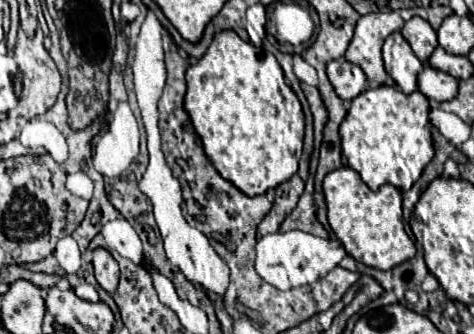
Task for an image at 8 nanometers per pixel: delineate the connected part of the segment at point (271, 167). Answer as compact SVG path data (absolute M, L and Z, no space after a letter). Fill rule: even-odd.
M231 30L217 32L205 56L187 68L185 110L191 116L195 132L199 134L211 164L243 194L265 194L269 188L277 188L283 180L289 180L293 174L297 174L297 162L303 150L305 116L301 102L291 86L285 84L283 70L271 52L255 48Z

